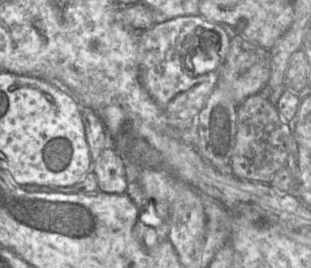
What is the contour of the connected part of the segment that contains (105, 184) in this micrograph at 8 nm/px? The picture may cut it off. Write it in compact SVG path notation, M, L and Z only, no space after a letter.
M113 146L106 147L93 163L98 190L105 193L123 194L128 187L126 166L122 156Z

